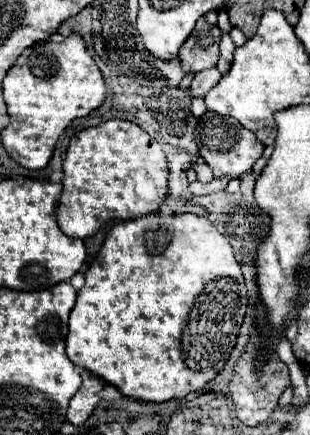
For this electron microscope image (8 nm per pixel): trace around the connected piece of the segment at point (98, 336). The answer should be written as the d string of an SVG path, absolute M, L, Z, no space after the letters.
M193 213L147 215L147 217L123 221L123 223L117 223L115 227L111 227L93 265L85 273L85 285L77 293L75 307L69 315L67 355L75 365L85 367L87 371L91 371L97 377L103 377L107 383L115 385L127 397L141 399L141 401L155 401L155 403L163 403L169 399L183 399L191 391L201 391L223 369L225 361L229 359L229 355L235 347L239 327L245 317L245 309L247 309L247 289L245 289L241 267L233 257L231 243L227 241L227 237L223 233L217 231L217 227L211 221L207 221L205 217L193 215Z

